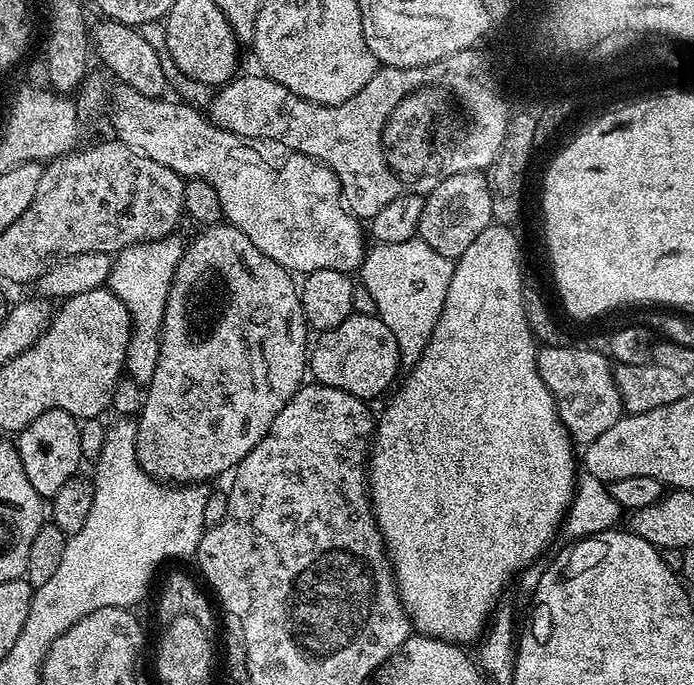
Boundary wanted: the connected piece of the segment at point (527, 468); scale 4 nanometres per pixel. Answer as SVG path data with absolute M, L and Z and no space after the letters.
M492 223L482 230L482 234L478 234L478 238L474 238L474 242L470 242L466 254L455 261L450 290L446 290L446 302L434 326L434 334L416 363L407 369L408 377L404 385L402 380L391 393L392 401L385 406L384 413L381 416L379 413L368 453L368 495L376 525L384 540L384 551L388 553L392 573L396 575L396 593L400 595L400 603L404 605L412 627L419 635L432 636L461 646L475 645L483 637L497 611L496 603L500 595L523 568L530 567L551 546L556 532L558 536L561 531L568 508L572 505L572 496L576 493L578 452L548 387L542 382L542 374L538 374L538 343L527 325L523 309L522 278L526 268L520 265L520 240L514 232L511 227Z

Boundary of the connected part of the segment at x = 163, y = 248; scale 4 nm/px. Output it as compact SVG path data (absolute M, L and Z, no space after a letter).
M179 234L161 240L146 240L142 244L132 244L115 257L112 273L106 283L132 315L132 333L128 343L128 358L124 362L124 372L129 379L142 386L147 386L152 381L154 369L158 367L160 327L164 321L166 298L170 294L178 262L182 262L185 247L185 237Z

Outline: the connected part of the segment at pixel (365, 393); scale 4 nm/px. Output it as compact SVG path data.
M353 312L346 322L338 322L338 326L315 337L308 354L308 368L315 383L334 386L334 390L346 390L346 394L354 394L360 400L372 402L375 396L382 395L384 391L387 393L397 383L396 371L402 368L402 357L398 342L394 342L394 333L386 327L386 322L382 322L377 315Z

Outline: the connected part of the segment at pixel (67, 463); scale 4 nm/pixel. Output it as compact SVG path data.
M46 410L46 414L38 414L38 418L15 437L22 470L26 470L30 486L34 486L40 496L51 498L58 494L65 482L70 482L70 478L81 471L80 455L84 452L84 444L80 441L79 427L76 417L66 414L66 410Z

